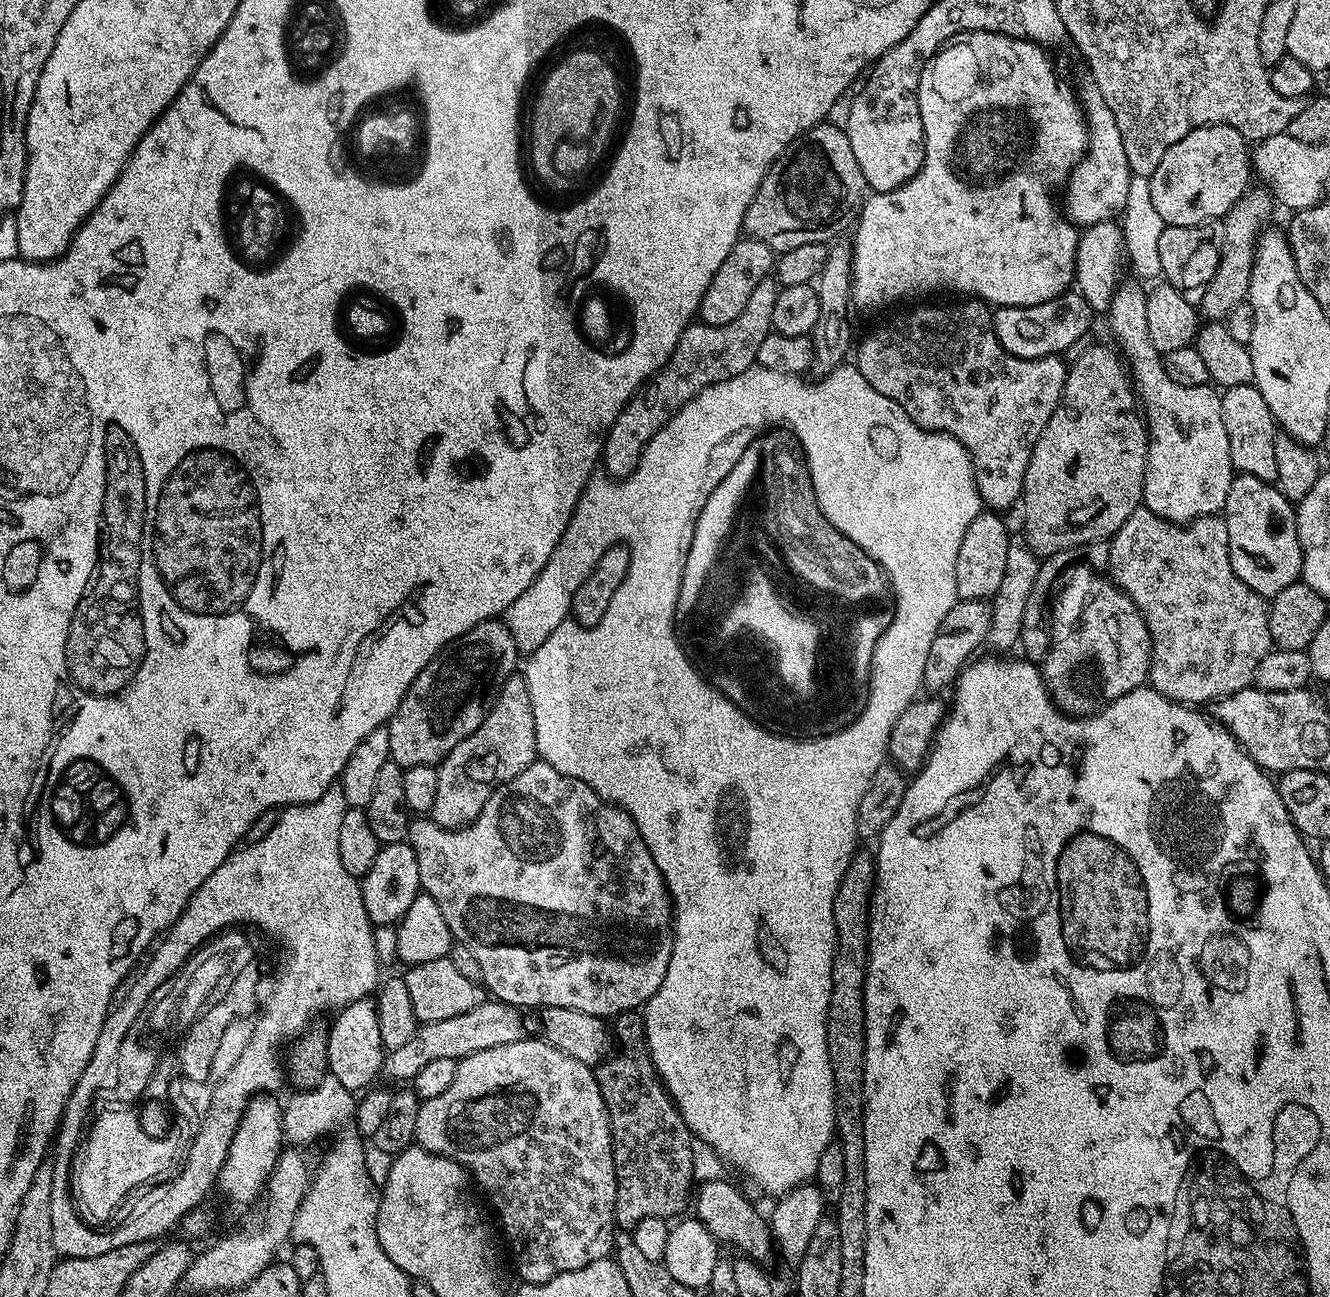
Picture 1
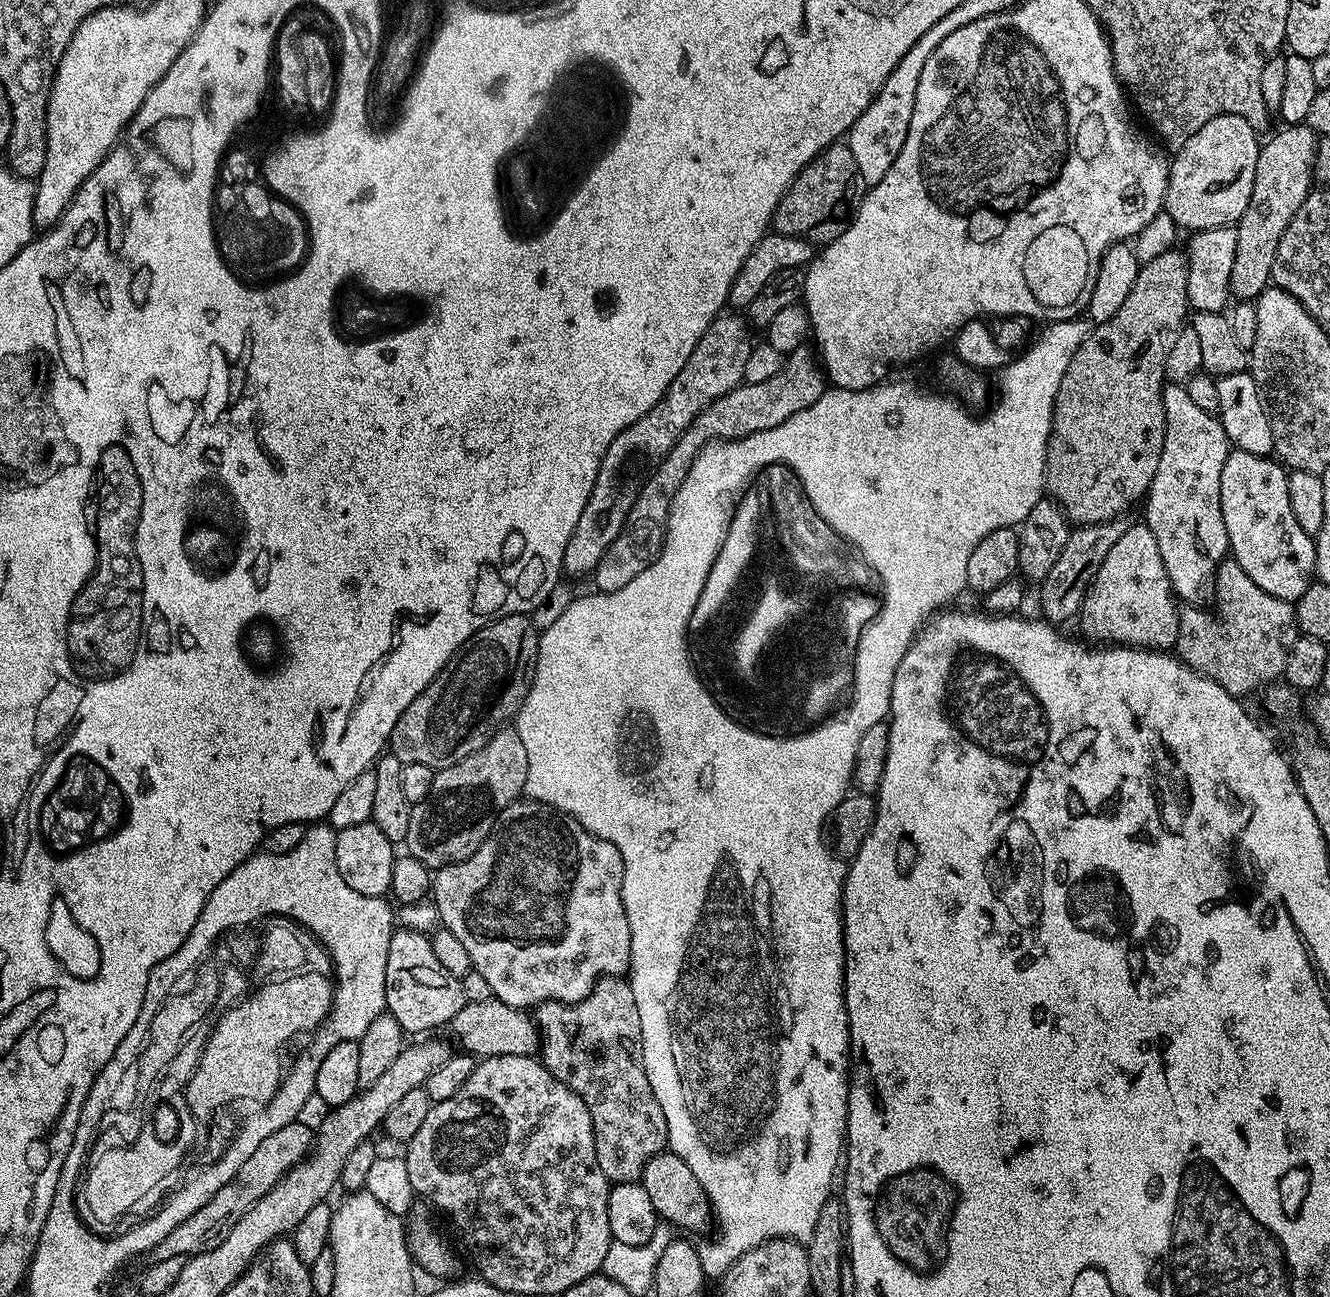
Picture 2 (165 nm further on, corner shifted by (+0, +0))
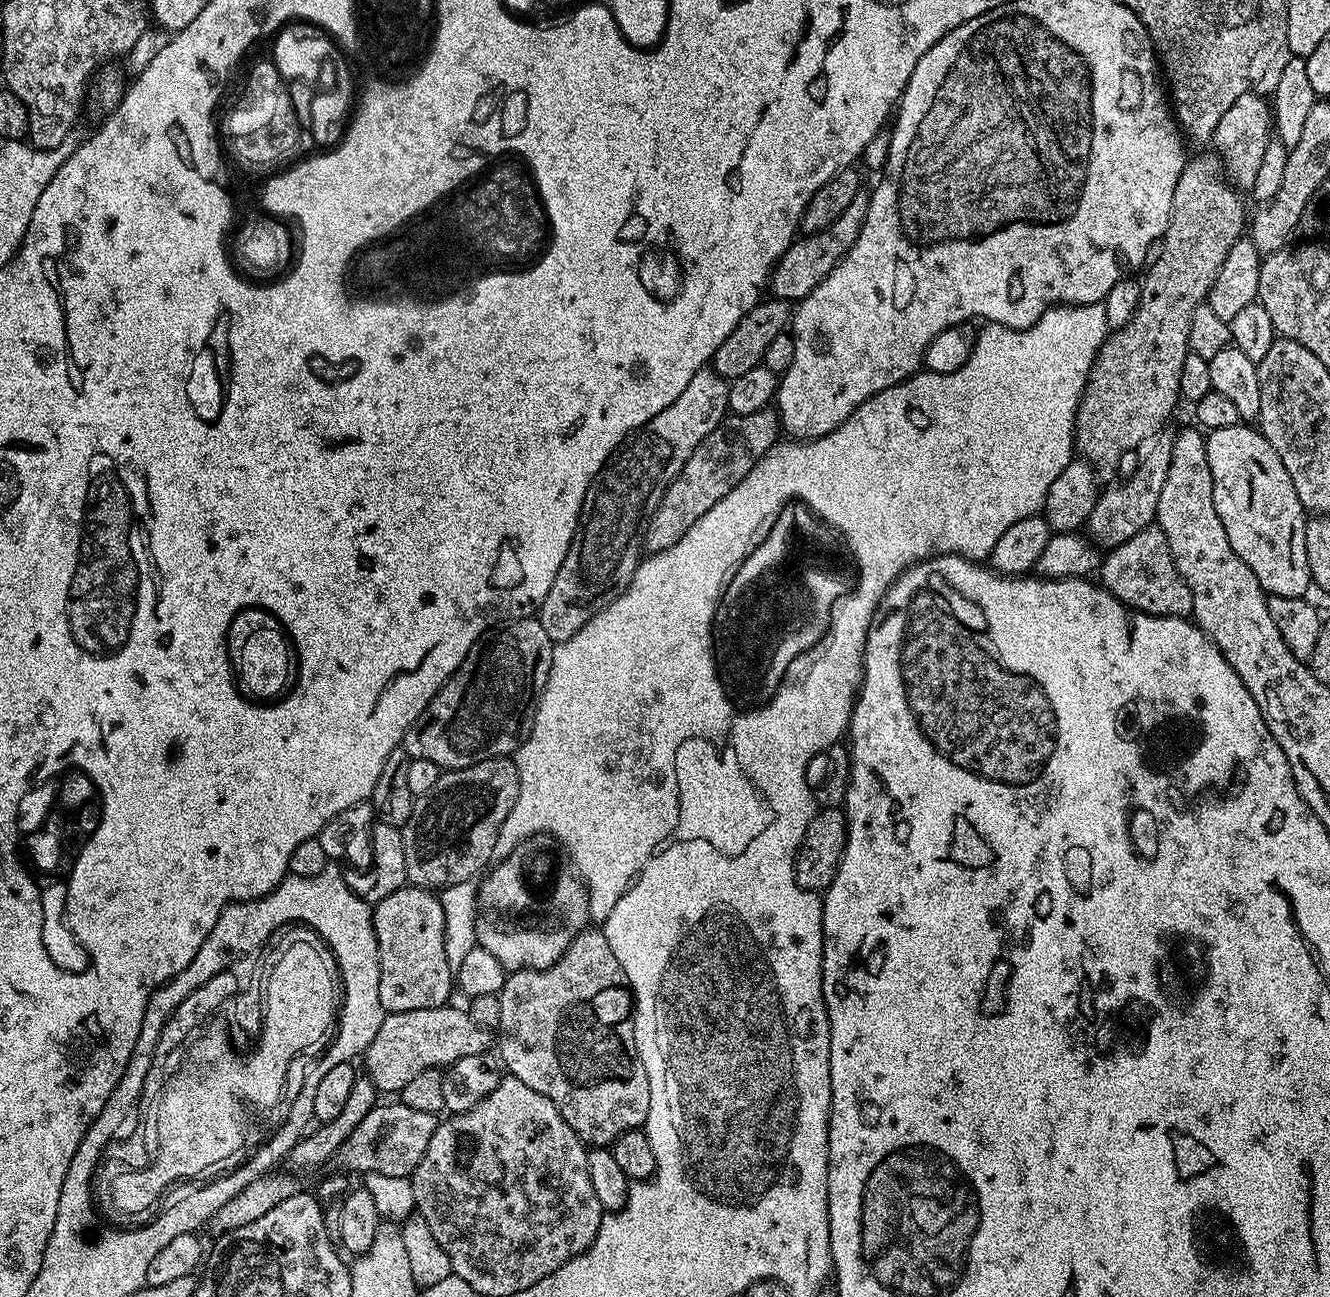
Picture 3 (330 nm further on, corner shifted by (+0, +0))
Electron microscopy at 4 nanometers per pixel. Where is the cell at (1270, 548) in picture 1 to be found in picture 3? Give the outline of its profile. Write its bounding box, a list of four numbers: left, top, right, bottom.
[1206,422,1312,598]

